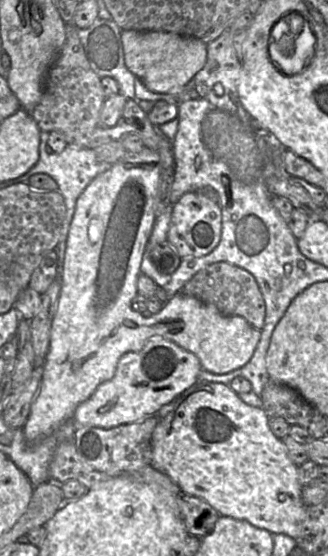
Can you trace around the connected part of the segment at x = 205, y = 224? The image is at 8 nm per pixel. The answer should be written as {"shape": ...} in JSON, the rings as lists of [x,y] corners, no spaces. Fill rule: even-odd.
{"shape":[[[197,192],[184,193],[172,205],[167,240],[182,258],[204,256],[219,243],[222,231],[222,211],[218,203]]]}

